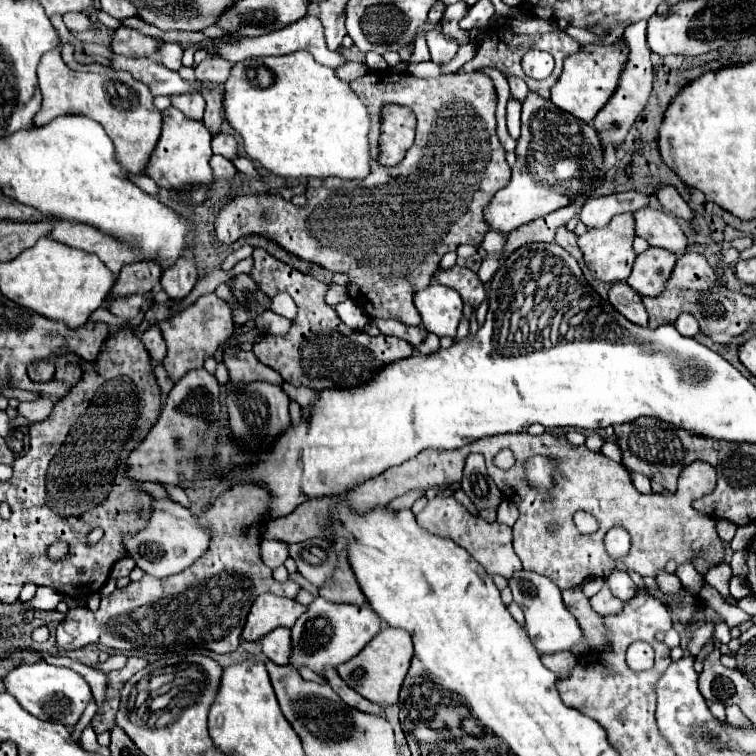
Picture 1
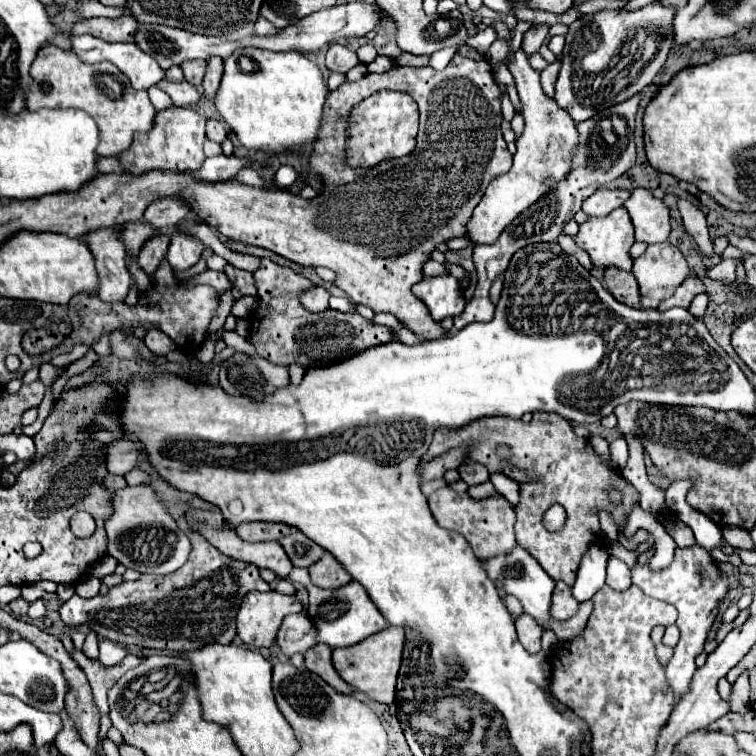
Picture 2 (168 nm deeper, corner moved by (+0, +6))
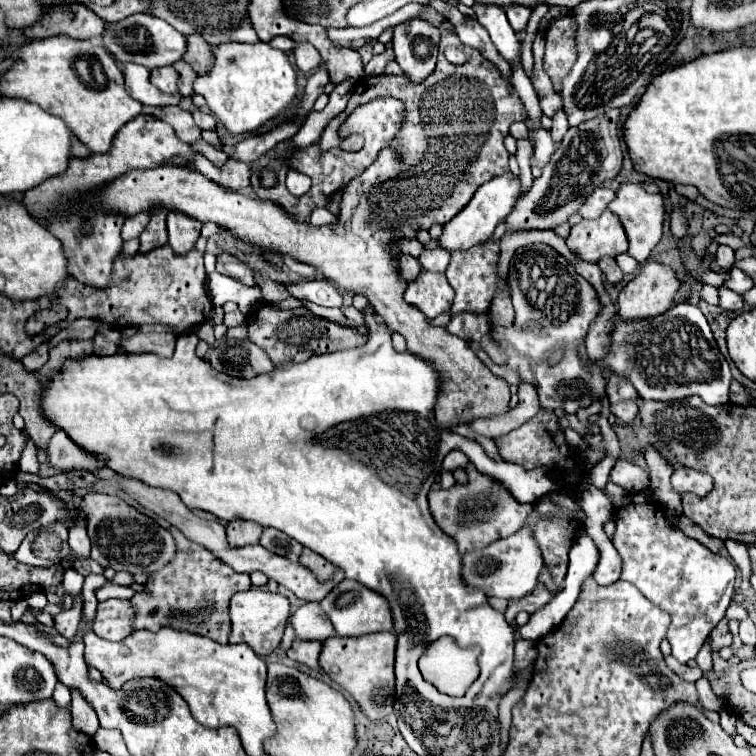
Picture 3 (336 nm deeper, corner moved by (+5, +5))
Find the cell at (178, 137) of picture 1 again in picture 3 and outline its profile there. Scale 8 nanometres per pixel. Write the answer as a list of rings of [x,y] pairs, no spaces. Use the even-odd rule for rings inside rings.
[[[137,116],[115,134],[109,152],[89,154],[87,158],[73,156],[73,162],[69,162],[69,170],[65,170],[61,178],[49,178],[49,182],[41,182],[37,190],[27,190],[25,194],[21,194],[23,204],[41,218],[45,218],[45,228],[53,232],[57,240],[61,240],[69,276],[83,284],[99,288],[109,284],[113,260],[123,246],[121,226],[125,222],[125,216],[117,212],[107,212],[99,204],[93,204],[95,194],[105,184],[131,170],[157,168],[161,166],[161,162],[165,164],[177,154],[191,162],[195,150],[191,148],[191,144],[181,142],[167,122],[153,116]]]

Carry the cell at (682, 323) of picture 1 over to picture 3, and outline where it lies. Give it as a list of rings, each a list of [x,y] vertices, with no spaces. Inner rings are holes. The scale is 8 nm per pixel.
[[[719,288],[719,298],[721,298],[721,308],[731,310],[731,312],[739,312],[745,308],[745,302],[741,298],[741,294],[727,290],[727,288]]]

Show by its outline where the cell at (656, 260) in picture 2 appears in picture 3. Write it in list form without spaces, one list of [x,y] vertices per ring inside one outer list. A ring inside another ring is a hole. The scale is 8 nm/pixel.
[[[647,262],[641,266],[641,272],[619,292],[617,314],[621,320],[641,320],[665,314],[671,308],[679,284],[681,282],[671,268]]]

